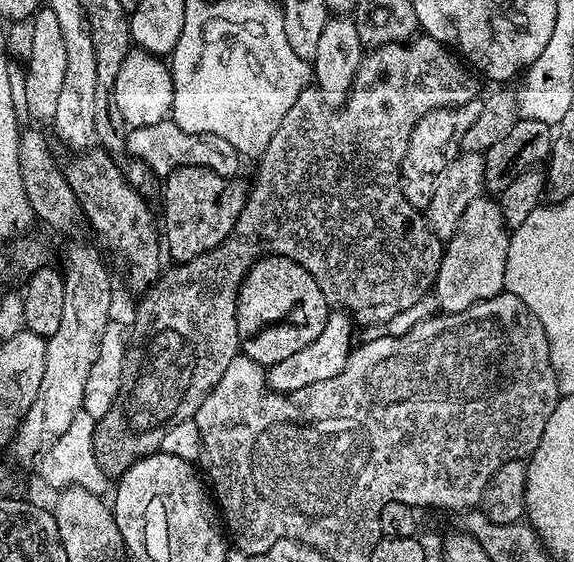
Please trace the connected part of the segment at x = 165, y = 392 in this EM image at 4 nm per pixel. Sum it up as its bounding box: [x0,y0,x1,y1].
[94,36,479,476]

